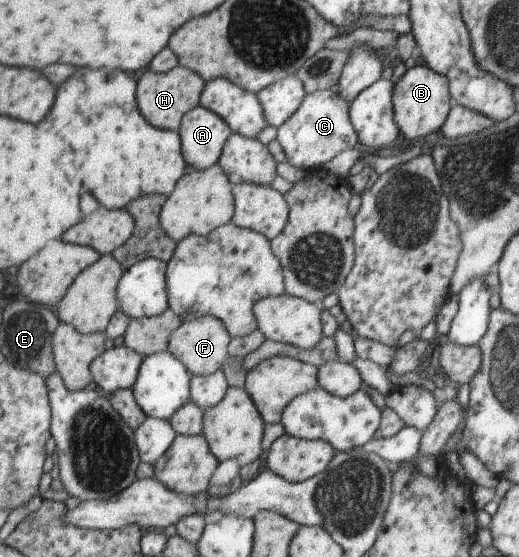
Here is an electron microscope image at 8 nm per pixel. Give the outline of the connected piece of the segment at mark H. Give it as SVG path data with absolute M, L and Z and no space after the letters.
M179 65L165 73L144 69L139 72L138 77L137 107L140 107L141 115L144 115L148 123L153 124L153 127L177 132L183 114L199 105L205 81L200 75L197 75L197 72Z

